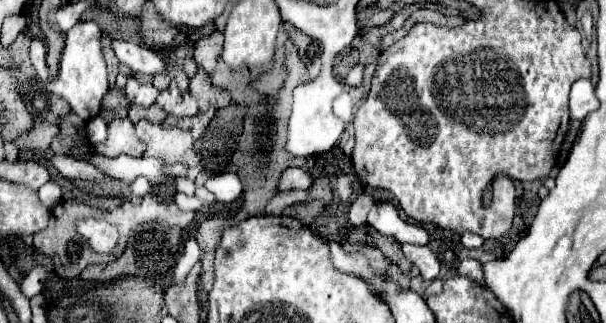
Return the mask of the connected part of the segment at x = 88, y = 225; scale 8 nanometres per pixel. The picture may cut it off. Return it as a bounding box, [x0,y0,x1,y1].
[77,218,119,252]

